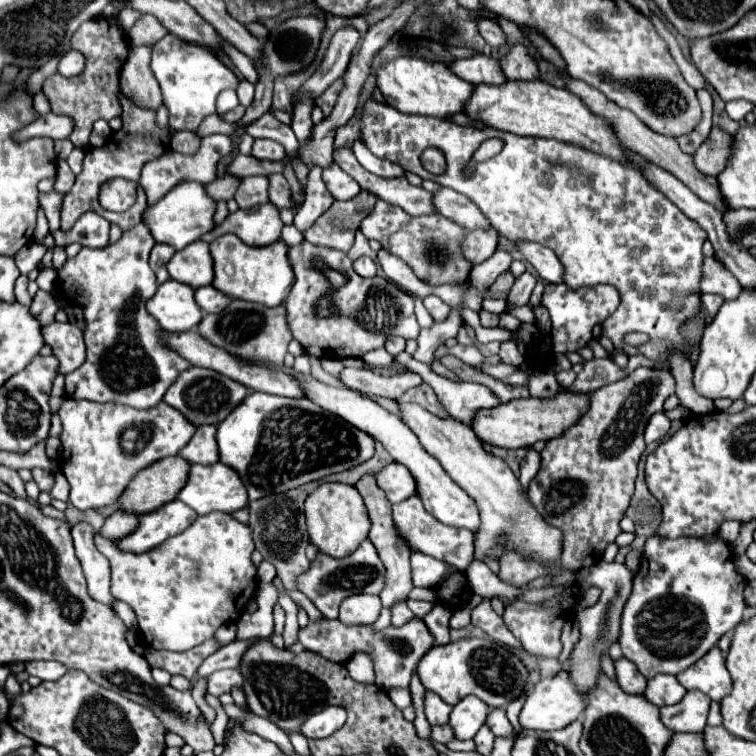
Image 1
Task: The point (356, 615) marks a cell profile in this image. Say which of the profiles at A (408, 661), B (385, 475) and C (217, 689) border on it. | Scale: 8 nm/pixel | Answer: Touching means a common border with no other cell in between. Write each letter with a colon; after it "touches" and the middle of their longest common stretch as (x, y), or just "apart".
A: touches (353, 624)
B: apart
C: apart

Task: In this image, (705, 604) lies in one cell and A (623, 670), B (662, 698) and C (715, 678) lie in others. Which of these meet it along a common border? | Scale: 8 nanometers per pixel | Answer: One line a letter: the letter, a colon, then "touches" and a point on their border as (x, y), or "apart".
A: touches (636, 667)
B: touches (661, 673)
C: touches (697, 659)

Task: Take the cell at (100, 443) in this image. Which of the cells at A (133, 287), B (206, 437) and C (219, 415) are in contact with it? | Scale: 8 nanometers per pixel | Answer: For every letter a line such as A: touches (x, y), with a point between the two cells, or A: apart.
A: touches (115, 402)
B: touches (188, 440)
C: touches (180, 413)

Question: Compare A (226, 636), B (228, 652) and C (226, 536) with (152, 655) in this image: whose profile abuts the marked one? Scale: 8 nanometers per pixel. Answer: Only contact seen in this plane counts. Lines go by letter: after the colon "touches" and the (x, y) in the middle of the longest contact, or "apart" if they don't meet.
A: touches (217, 641)
B: touches (205, 659)
C: touches (179, 651)

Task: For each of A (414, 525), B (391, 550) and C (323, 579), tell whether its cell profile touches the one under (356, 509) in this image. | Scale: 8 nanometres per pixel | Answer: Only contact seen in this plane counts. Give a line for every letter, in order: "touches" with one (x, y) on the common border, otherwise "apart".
A: apart
B: touches (365, 508)
C: touches (347, 555)

